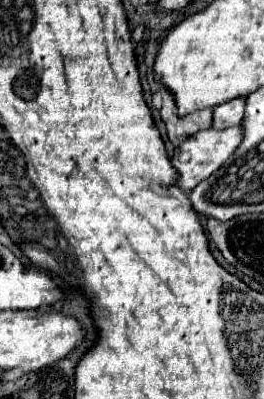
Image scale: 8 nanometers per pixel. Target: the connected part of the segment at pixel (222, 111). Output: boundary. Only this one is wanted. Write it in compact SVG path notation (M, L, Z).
M235 98L235 100L223 102L221 106L215 106L211 128L225 130L225 128L231 128L231 126L239 126L241 120L243 120L243 110L245 110L243 98Z

